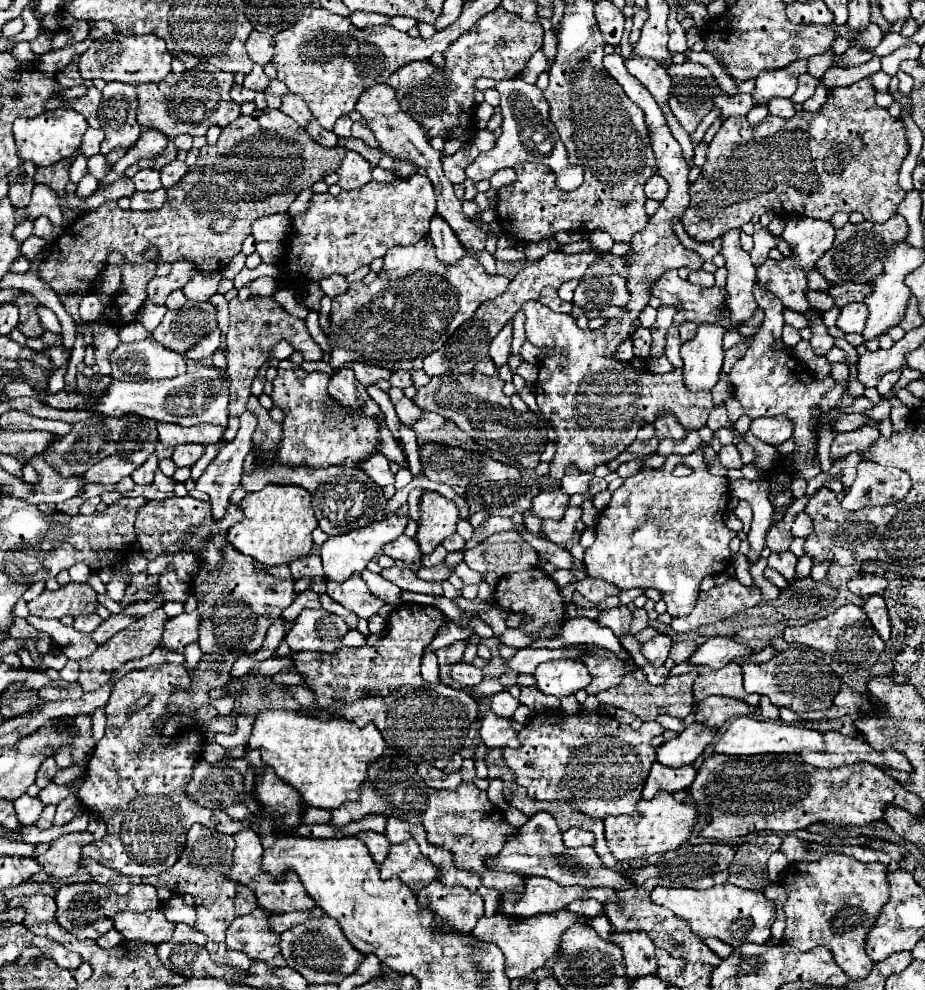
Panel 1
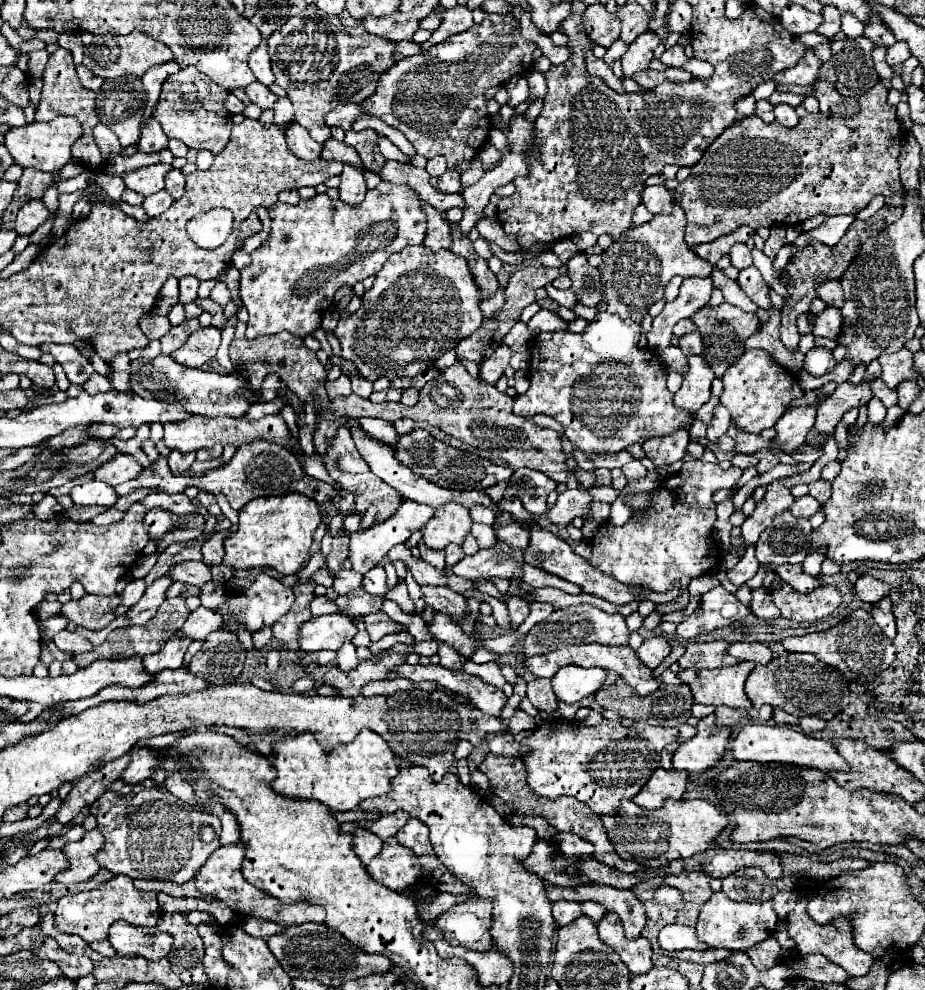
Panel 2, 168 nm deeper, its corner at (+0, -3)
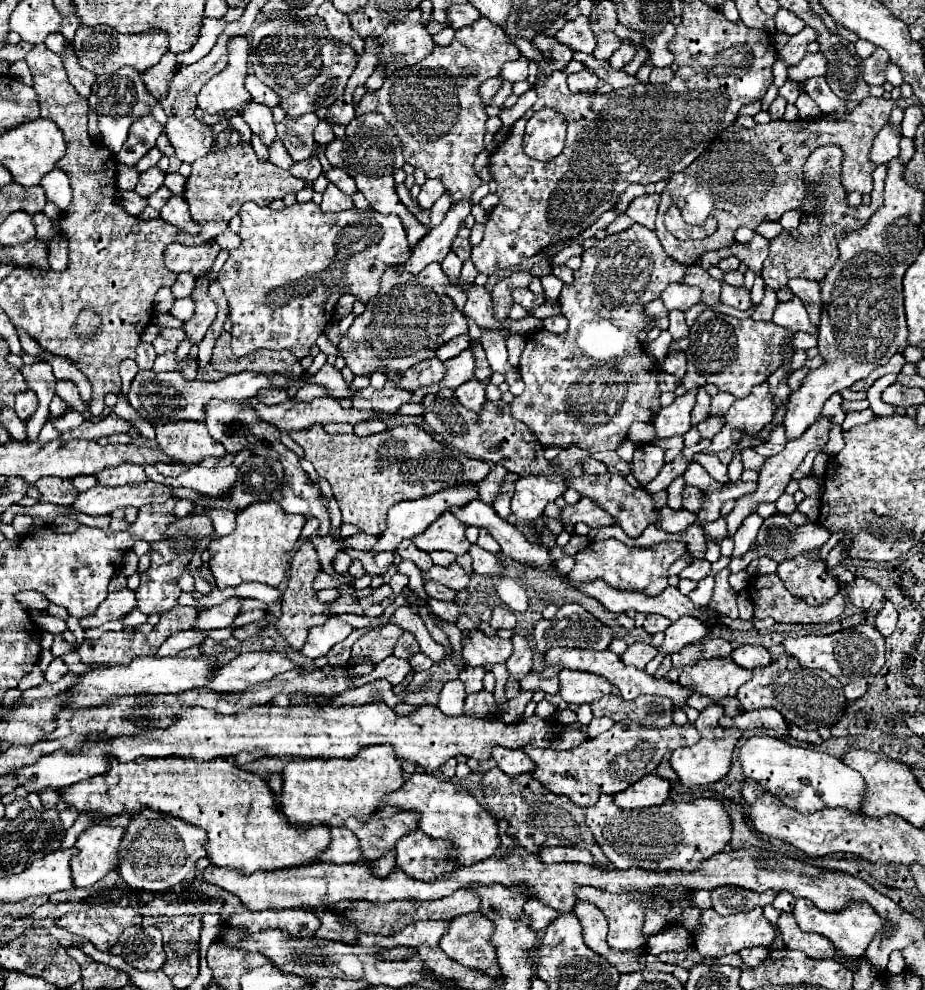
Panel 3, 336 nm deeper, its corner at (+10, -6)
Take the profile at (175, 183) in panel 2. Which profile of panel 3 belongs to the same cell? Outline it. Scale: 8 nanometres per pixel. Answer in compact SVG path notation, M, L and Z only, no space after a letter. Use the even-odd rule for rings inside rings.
M172 195L166 201L166 205L160 211L160 217L164 221L168 221L170 225L174 225L174 227L178 227L178 229L182 229L182 231L186 231L190 235L198 235L200 233L200 223L194 223L190 219L188 205L186 205L184 197L180 197L180 195Z

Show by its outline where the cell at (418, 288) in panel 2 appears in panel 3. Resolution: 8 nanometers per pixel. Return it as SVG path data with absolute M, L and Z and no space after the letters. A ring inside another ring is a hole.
M430 263L430 267L426 267L418 275L398 271L398 265L388 267L382 273L378 295L370 303L366 303L364 313L356 315L352 327L342 335L340 343L336 345L338 353L346 359L346 365L352 369L352 373L362 375L362 377L370 377L372 371L404 373L408 367L412 367L420 361L432 359L436 355L438 347L442 347L450 339L468 333L468 321L456 309L454 301L448 297L448 287L450 287L450 279L442 271L440 263Z

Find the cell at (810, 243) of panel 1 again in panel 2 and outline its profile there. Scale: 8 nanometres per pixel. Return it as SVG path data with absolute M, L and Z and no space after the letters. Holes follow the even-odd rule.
M812 348L804 356L804 370L812 376L822 376L826 372L832 372L834 366L836 366L836 362L828 348Z

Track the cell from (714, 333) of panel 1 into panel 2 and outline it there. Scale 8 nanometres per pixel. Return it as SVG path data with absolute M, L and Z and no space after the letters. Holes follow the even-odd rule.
M702 356L688 358L688 368L690 370L684 374L682 388L674 394L674 406L694 414L702 404L710 400L710 384L714 380L714 372Z

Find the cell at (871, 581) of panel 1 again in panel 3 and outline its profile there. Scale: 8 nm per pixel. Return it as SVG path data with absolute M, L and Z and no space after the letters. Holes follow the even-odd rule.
M856 577L852 583L848 583L846 595L858 609L864 609L864 611L878 613L884 605L884 593L882 593L880 585L872 583L864 577Z

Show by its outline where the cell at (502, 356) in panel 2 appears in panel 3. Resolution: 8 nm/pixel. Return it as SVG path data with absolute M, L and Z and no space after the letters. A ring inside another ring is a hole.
M470 379L468 383L462 383L462 387L458 387L454 393L456 393L458 401L460 401L464 407L468 407L468 409L472 409L472 411L480 411L482 403L486 401L484 389L486 389L486 385L484 385L482 381Z

